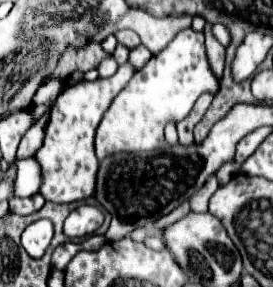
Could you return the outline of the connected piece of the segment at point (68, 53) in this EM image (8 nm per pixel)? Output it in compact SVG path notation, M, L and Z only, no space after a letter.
M93 40L88 42L82 50L66 48L66 50L62 52L60 60L58 60L56 70L54 70L50 76L46 76L46 78L42 80L42 84L48 82L48 80L52 80L52 78L66 80L66 78L70 78L74 72L88 72L88 70L97 68L104 58L108 58L108 54L102 50L101 43Z

